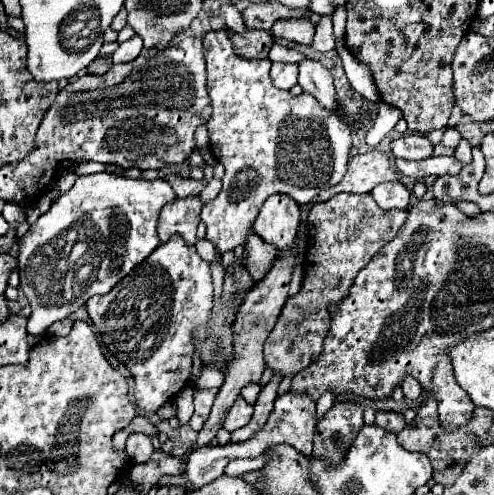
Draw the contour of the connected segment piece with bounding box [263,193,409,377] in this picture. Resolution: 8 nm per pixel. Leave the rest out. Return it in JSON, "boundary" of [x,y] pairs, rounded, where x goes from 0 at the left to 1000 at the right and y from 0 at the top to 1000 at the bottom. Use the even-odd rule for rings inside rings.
{"boundary":[[[686,390],[666,406],[634,414],[626,430],[626,479],[613,531],[613,576],[609,588],[581,604],[565,648],[545,673],[532,717],[540,741],[561,758],[601,758],[621,745],[654,709],[654,685],[670,665],[666,620],[698,604],[723,552],[751,527],[751,519],[787,491],[808,459],[824,442],[820,426],[775,426],[763,418],[755,398]]]}

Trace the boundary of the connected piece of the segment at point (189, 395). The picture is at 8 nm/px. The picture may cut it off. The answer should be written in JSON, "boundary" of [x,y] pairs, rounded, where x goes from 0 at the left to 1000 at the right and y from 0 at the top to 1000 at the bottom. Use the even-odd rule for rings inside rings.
{"boundary":[[[374,782],[362,798],[358,798],[358,846],[366,855],[383,855],[391,838],[391,782]]]}

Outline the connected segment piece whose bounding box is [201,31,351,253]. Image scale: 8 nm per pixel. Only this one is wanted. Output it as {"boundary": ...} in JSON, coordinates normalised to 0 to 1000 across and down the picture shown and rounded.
{"boundary":[[[455,63],[419,67],[411,75],[411,103],[419,123],[419,188],[431,216],[431,228],[419,244],[423,301],[455,337],[455,358],[447,390],[411,414],[407,446],[419,455],[419,483],[427,483],[447,511],[455,511],[496,491],[516,438],[545,394],[577,390],[589,394],[605,414],[617,414],[650,386],[682,374],[694,362],[711,321],[711,261],[682,232],[670,232],[646,216],[630,192],[609,188],[593,196],[585,184],[561,180],[547,156],[551,125],[545,119],[480,115]]]}

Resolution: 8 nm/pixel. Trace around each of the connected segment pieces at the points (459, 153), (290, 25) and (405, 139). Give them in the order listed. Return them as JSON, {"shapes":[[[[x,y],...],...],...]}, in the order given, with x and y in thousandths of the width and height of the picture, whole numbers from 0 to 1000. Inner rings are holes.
{"shapes":[[[[933,281],[929,293],[921,297],[921,317],[933,325],[933,329],[949,329],[953,325],[953,293],[945,281]]],[[[565,38],[565,46],[553,51],[549,67],[581,83],[630,91],[638,75],[638,55],[630,55],[630,38]]],[[[816,273],[800,285],[791,285],[791,309],[796,309],[796,317],[848,325],[848,321],[877,313],[877,293],[856,273]]]]}

